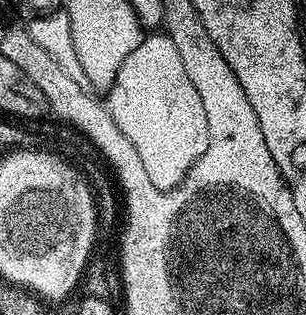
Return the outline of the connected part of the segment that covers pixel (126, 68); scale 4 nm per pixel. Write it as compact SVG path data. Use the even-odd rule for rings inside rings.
M165 33L147 35L138 48L130 52L119 68L115 84L108 91L106 105L119 130L138 151L143 171L149 174L156 186L162 188L162 192L164 186L174 186L174 182L179 182L178 176L182 176L184 169L189 168L192 158L205 152L209 146L209 122L206 120L204 98L195 91L179 58L178 48Z

